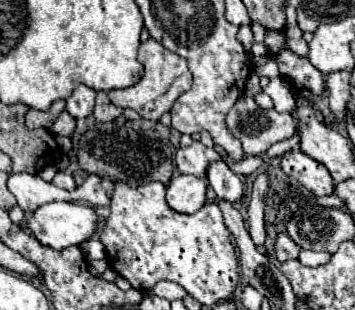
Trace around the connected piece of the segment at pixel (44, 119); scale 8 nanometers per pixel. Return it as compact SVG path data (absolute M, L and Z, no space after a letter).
M56 100L52 104L52 108L46 110L46 112L28 110L28 114L26 114L26 126L30 130L34 130L34 128L50 128L54 124L54 120L60 116L60 112L64 110L64 106L66 106L64 100Z

